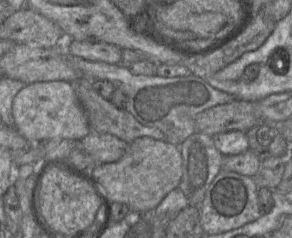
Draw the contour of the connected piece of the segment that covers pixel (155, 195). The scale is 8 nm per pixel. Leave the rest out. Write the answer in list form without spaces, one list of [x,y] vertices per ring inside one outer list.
[[[140,137],[128,145],[125,155],[119,161],[96,164],[89,172],[102,187],[111,206],[117,202],[127,205],[130,211],[145,212],[154,210],[169,192],[179,187],[182,177],[182,157],[179,146],[150,137]]]

